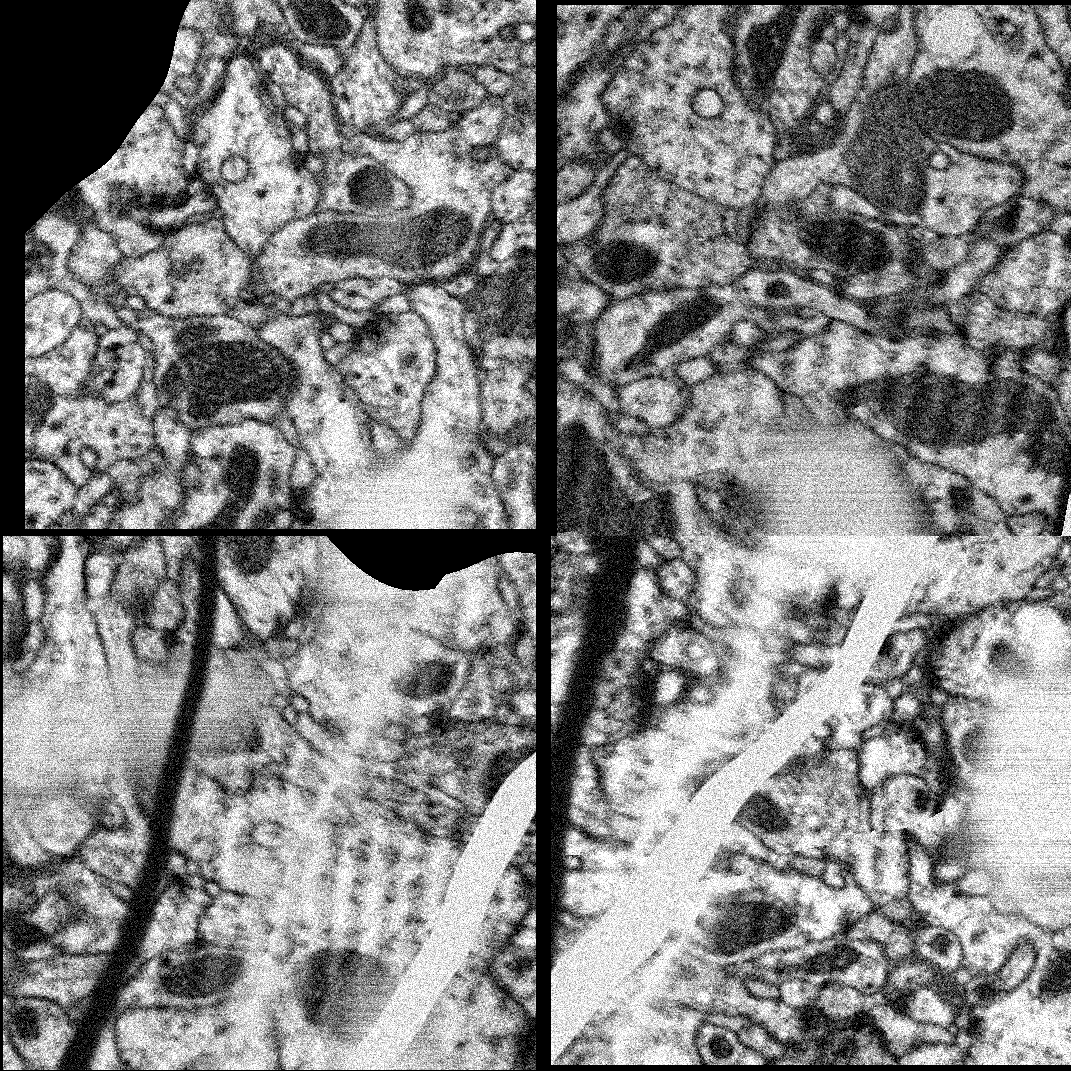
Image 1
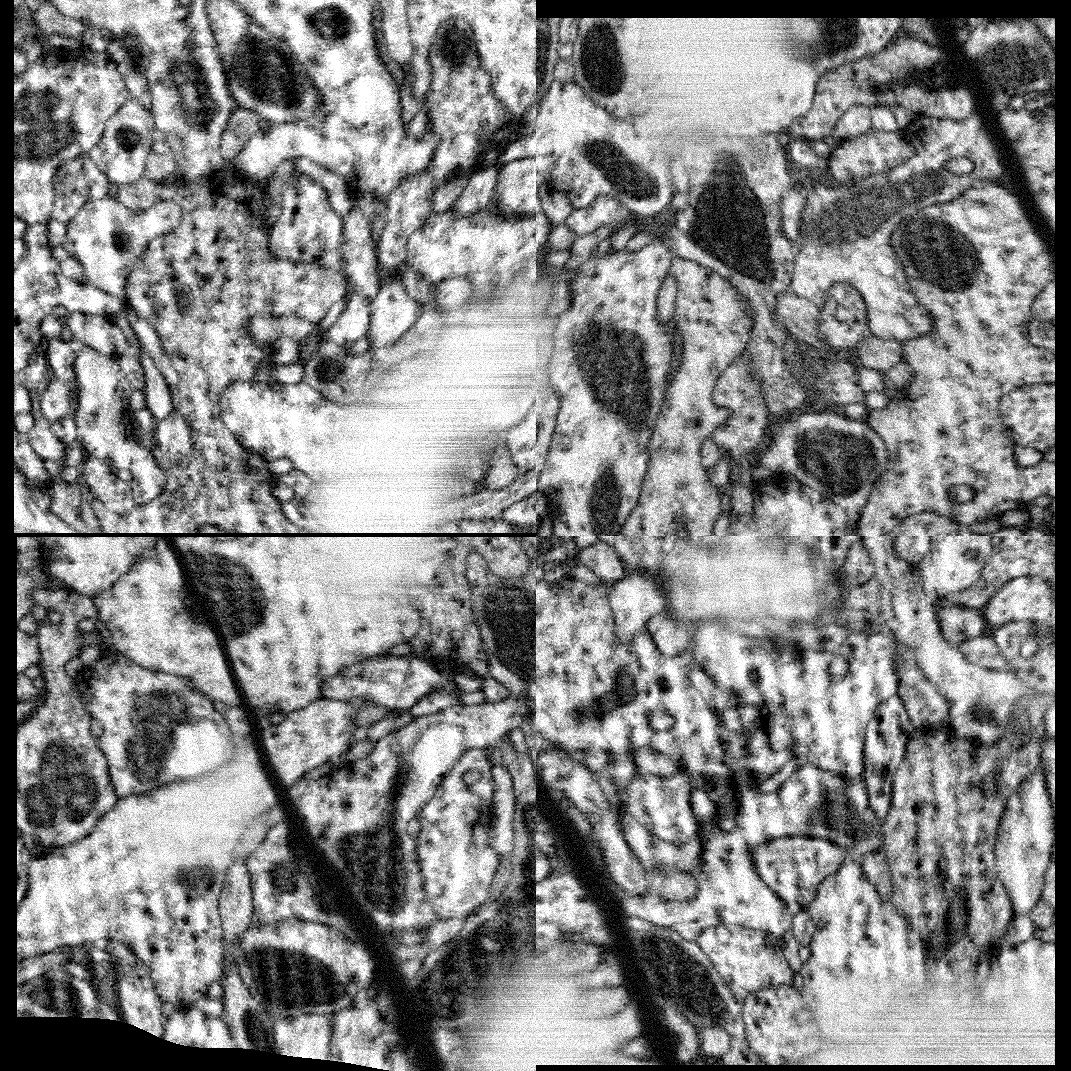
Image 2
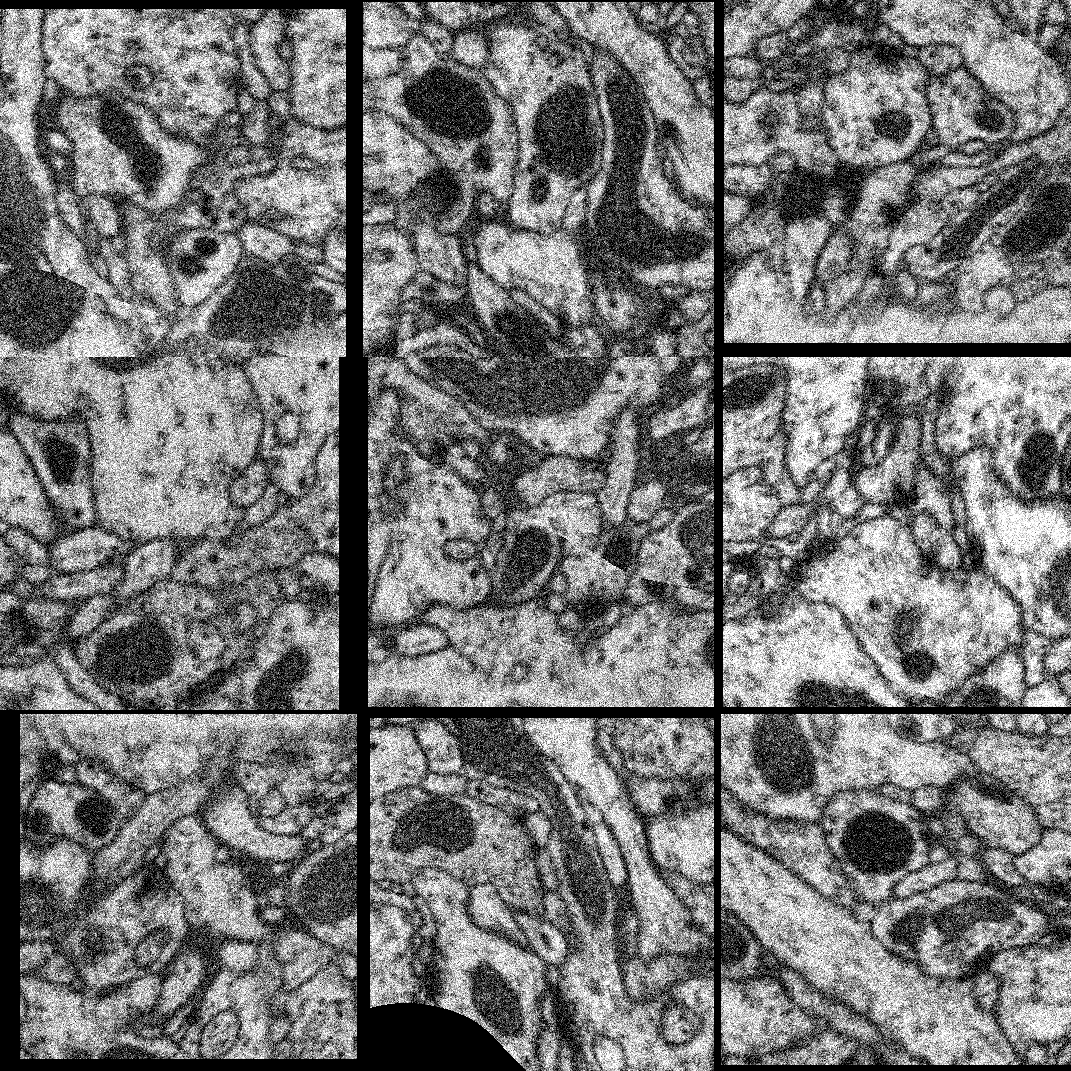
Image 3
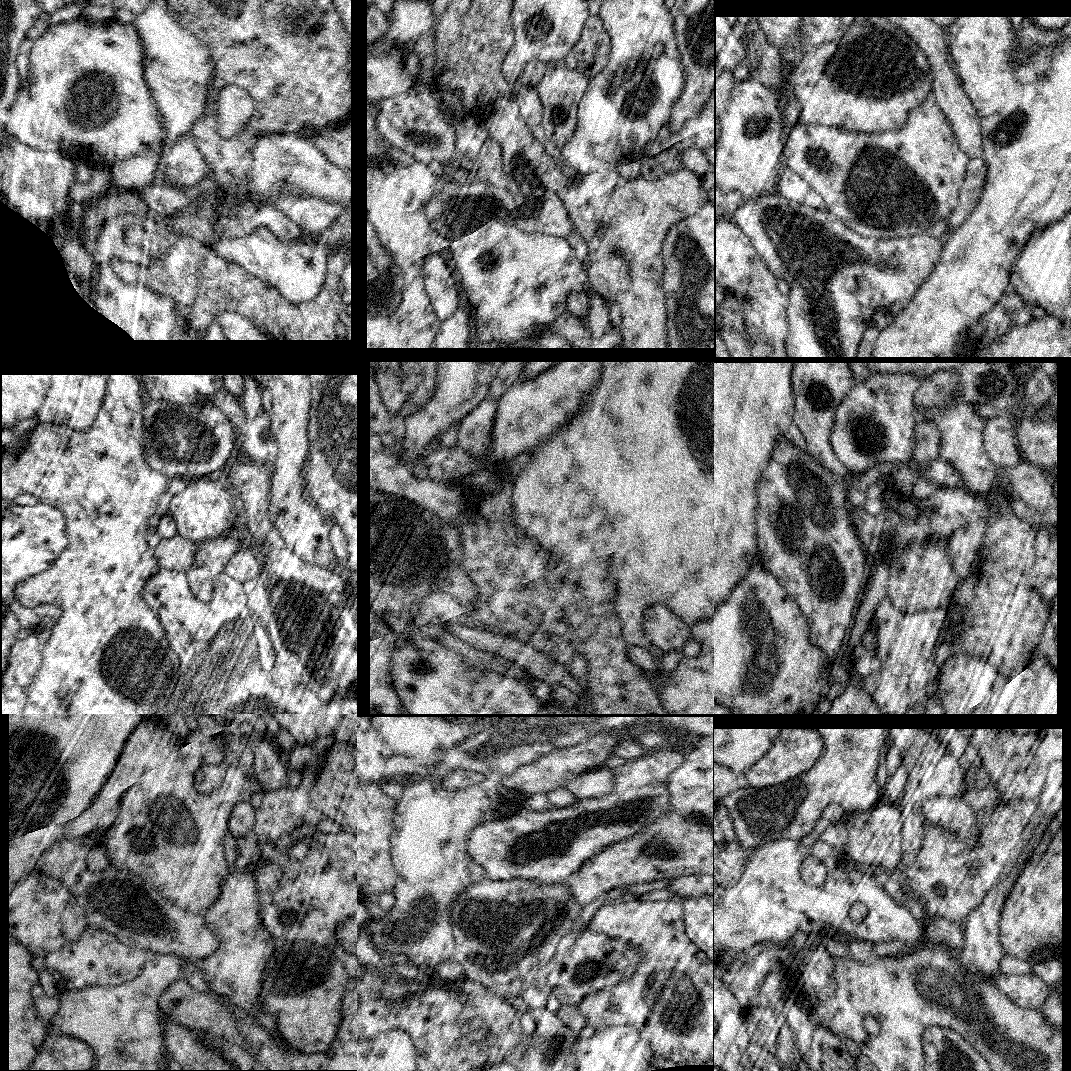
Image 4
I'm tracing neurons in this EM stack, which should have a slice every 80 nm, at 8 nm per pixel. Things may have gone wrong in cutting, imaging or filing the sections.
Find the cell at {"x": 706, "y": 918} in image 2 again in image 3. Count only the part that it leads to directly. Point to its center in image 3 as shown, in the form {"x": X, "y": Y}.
{"x": 490, "y": 732}

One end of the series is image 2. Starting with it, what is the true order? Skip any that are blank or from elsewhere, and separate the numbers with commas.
2, 4, 1, 3

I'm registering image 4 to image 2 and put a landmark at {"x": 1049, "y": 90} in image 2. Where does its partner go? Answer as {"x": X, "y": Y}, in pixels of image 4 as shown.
{"x": 1053, "y": 981}

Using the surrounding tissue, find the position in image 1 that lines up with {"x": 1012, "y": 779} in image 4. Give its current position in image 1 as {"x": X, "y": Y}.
{"x": 518, "y": 410}

